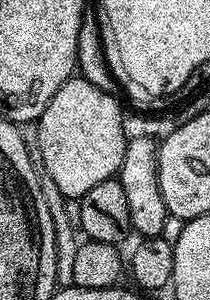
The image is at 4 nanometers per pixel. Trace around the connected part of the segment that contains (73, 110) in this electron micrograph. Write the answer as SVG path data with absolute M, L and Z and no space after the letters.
M74 75L50 99L46 111L35 122L42 163L65 199L78 199L90 187L98 187L98 183L119 174L126 144L126 117L124 121L118 101L80 75Z

